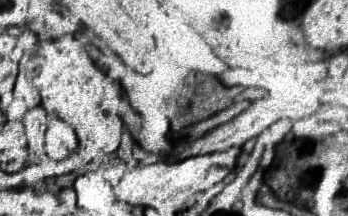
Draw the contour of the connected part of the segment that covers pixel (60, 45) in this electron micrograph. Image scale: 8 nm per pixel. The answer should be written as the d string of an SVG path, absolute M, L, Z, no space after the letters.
M63 36L53 42L41 42L39 56L41 58L33 74L33 84L41 92L41 104L47 114L53 114L67 122L75 130L79 140L79 146L73 154L75 168L71 170L81 170L93 158L115 152L121 142L123 120L117 108L105 102L105 74L95 66L91 58L85 56L73 36Z

